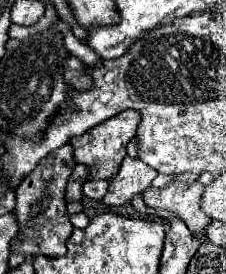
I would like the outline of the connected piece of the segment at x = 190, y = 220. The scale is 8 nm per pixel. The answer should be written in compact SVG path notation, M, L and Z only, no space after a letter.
M172 182L170 186L160 190L148 188L142 194L142 198L148 208L174 212L188 226L192 234L204 234L210 224L210 216L206 216L204 210L200 208L202 194L204 194L204 186L200 182L192 182L192 184Z

